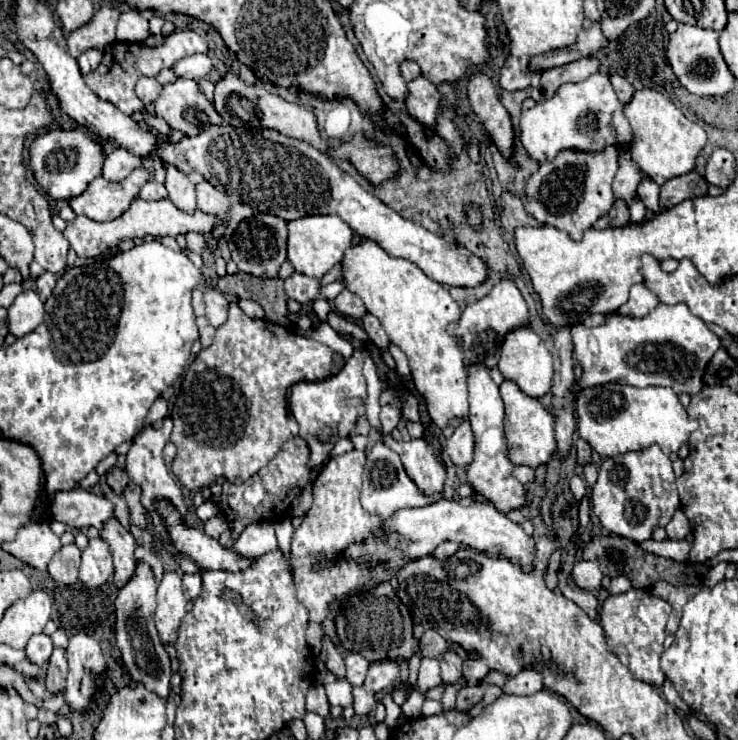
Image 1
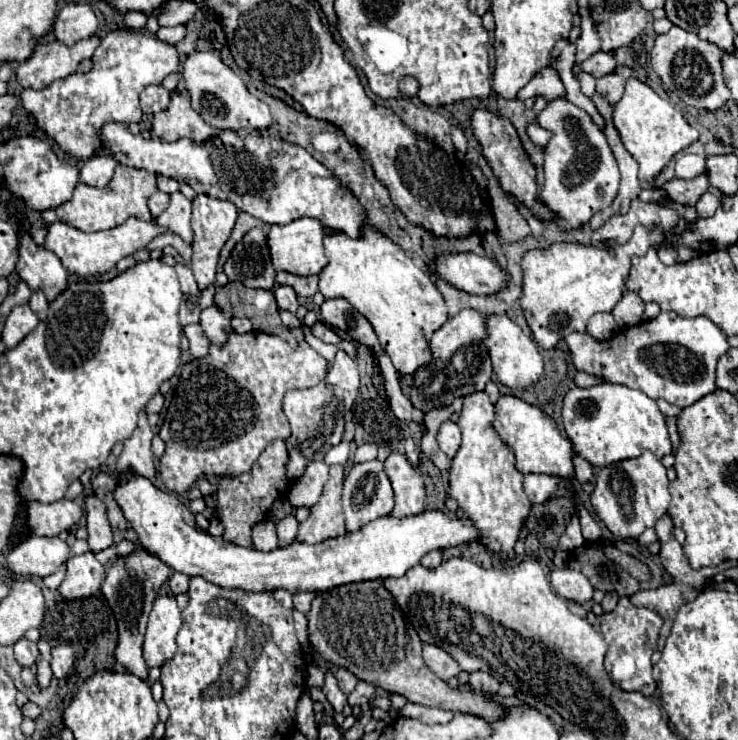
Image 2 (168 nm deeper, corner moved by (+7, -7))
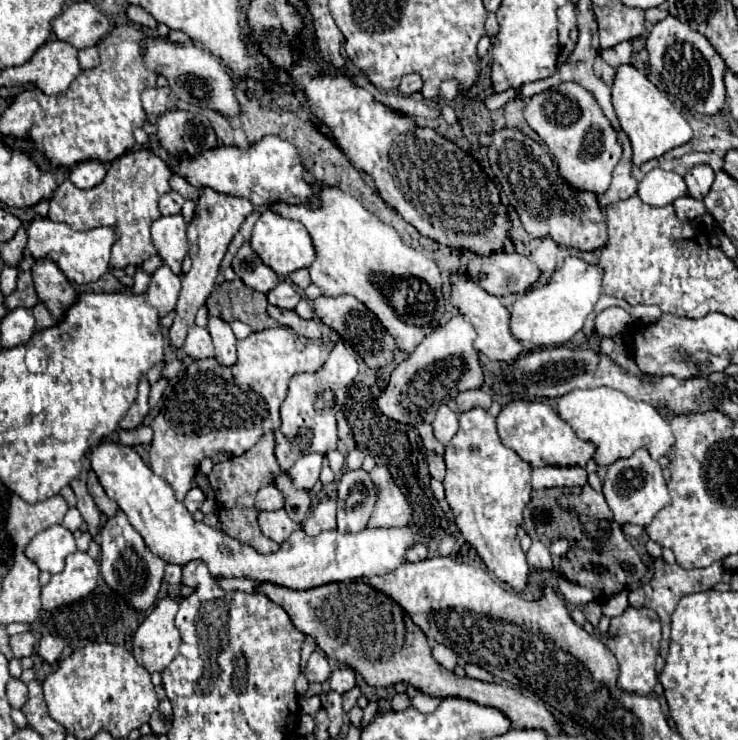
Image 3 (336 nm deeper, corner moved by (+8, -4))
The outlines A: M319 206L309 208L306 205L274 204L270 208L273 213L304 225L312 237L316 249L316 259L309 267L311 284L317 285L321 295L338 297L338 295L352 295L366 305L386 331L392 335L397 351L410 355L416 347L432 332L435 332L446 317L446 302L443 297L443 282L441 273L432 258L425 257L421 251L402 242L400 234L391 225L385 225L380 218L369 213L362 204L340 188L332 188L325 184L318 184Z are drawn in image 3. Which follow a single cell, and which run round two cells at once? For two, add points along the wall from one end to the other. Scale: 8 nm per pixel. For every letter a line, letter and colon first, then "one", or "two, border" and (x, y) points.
A: one

